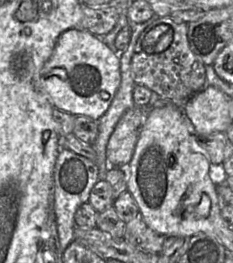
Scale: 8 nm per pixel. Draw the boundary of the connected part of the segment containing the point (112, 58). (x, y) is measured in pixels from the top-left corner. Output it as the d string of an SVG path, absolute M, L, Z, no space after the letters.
M71 28L56 40L52 55L36 76L35 88L43 92L55 108L98 120L109 108L120 83L118 53L92 33Z

